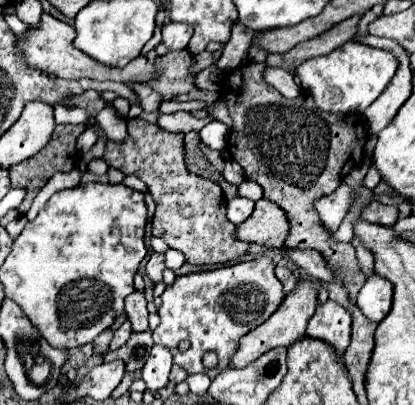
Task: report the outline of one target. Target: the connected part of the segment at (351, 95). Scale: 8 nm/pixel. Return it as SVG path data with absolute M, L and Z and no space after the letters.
M354 40L336 48L334 52L310 58L296 66L294 76L300 78L302 88L310 90L314 102L326 112L364 112L388 86L398 70L398 58L390 50L378 50Z

